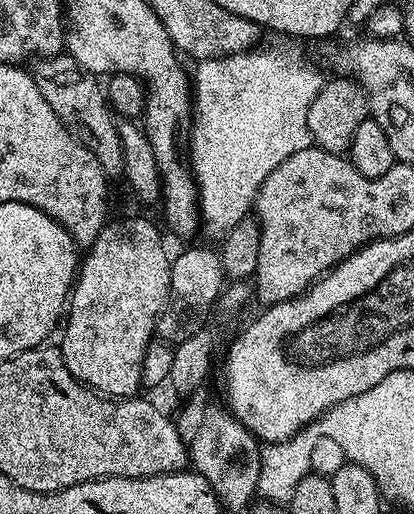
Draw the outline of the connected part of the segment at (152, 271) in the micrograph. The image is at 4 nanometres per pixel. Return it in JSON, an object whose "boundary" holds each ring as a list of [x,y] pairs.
{"boundary":[[[116,219],[104,224],[102,233],[93,241],[91,247],[87,248],[82,262],[78,268],[78,274],[75,284],[70,292],[70,302],[66,307],[66,322],[64,327],[64,340],[58,343],[62,357],[66,361],[66,369],[70,369],[72,376],[84,384],[91,387],[93,391],[98,391],[102,395],[113,399],[127,399],[137,394],[136,390],[142,387],[142,357],[146,357],[146,345],[157,334],[160,314],[164,312],[165,305],[168,304],[168,290],[170,289],[170,269],[172,268],[172,259],[168,251],[164,248],[164,239],[160,236],[160,231],[148,219]]]}

